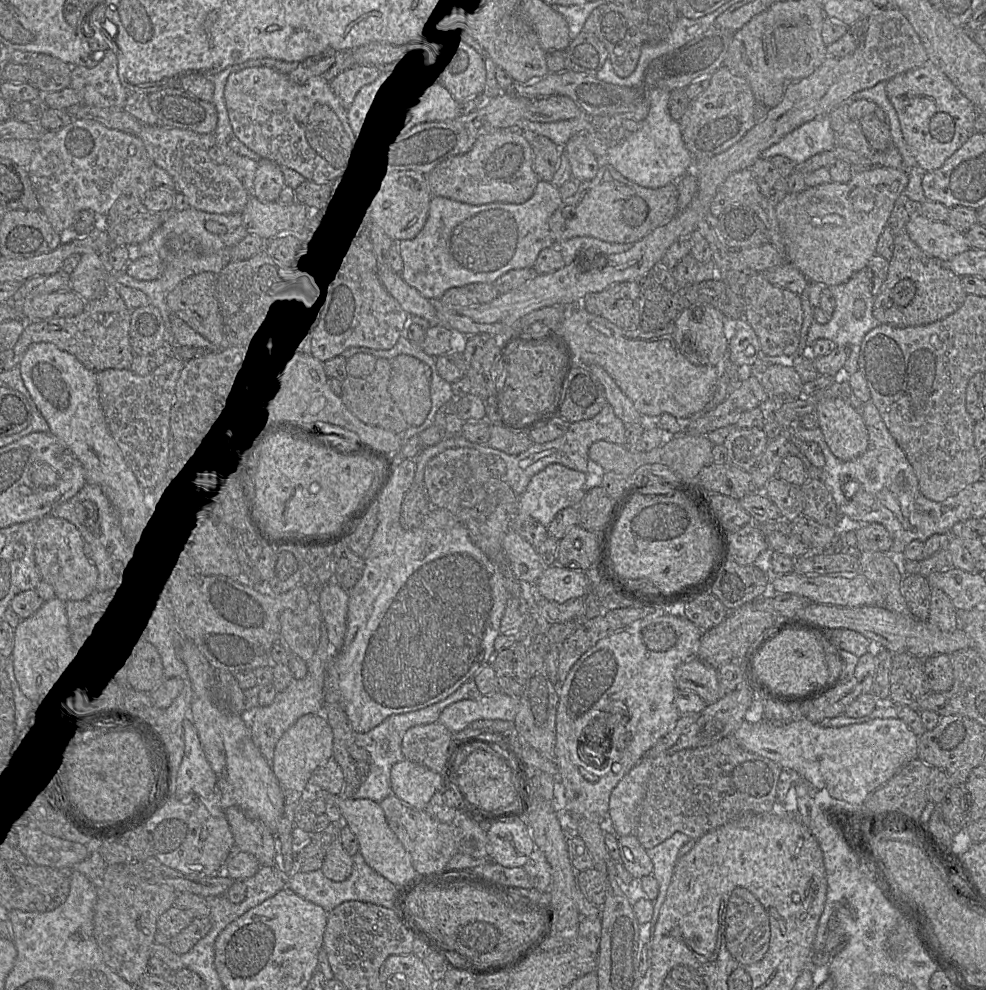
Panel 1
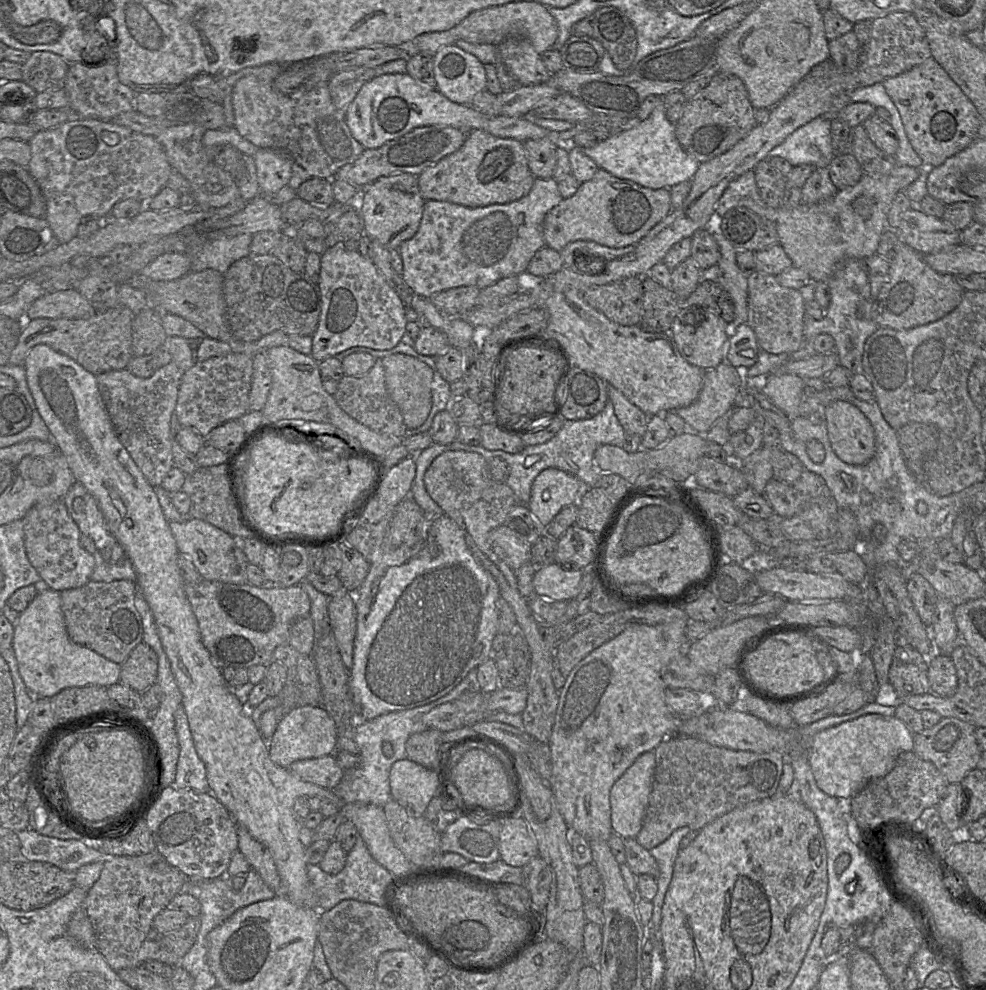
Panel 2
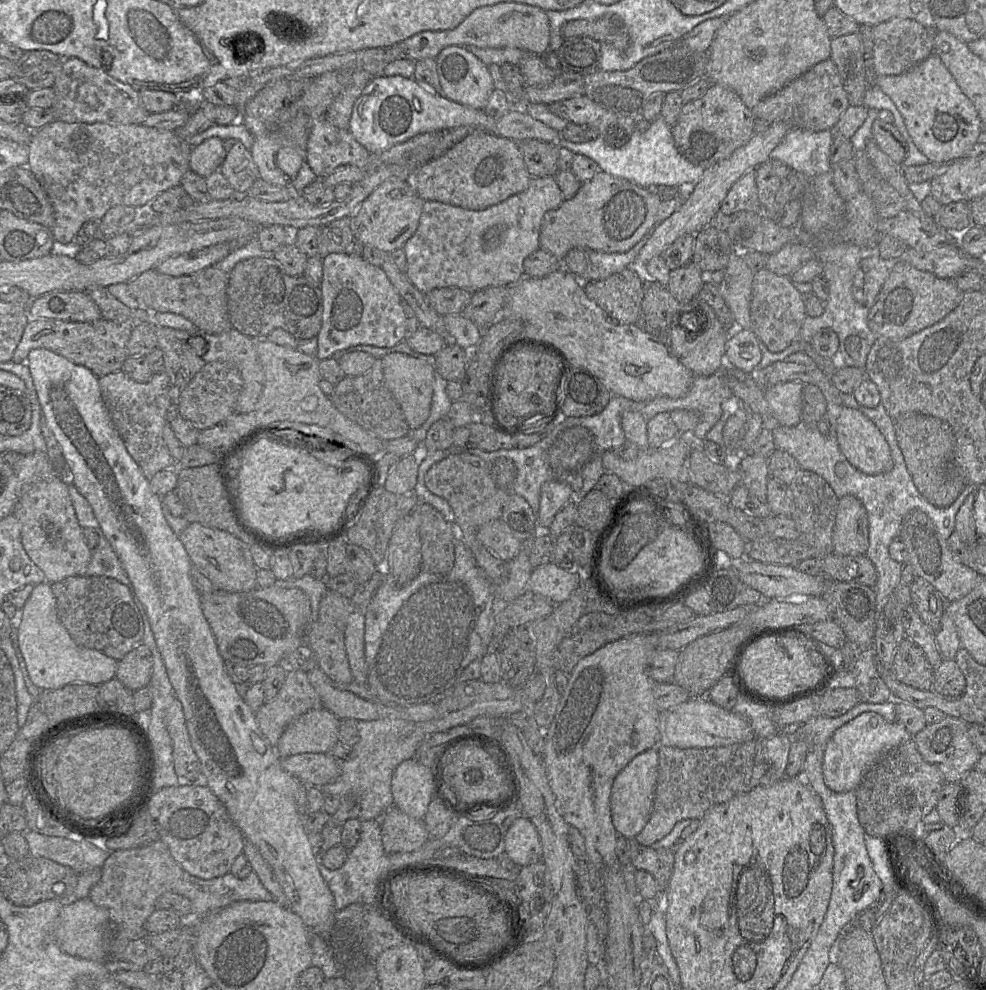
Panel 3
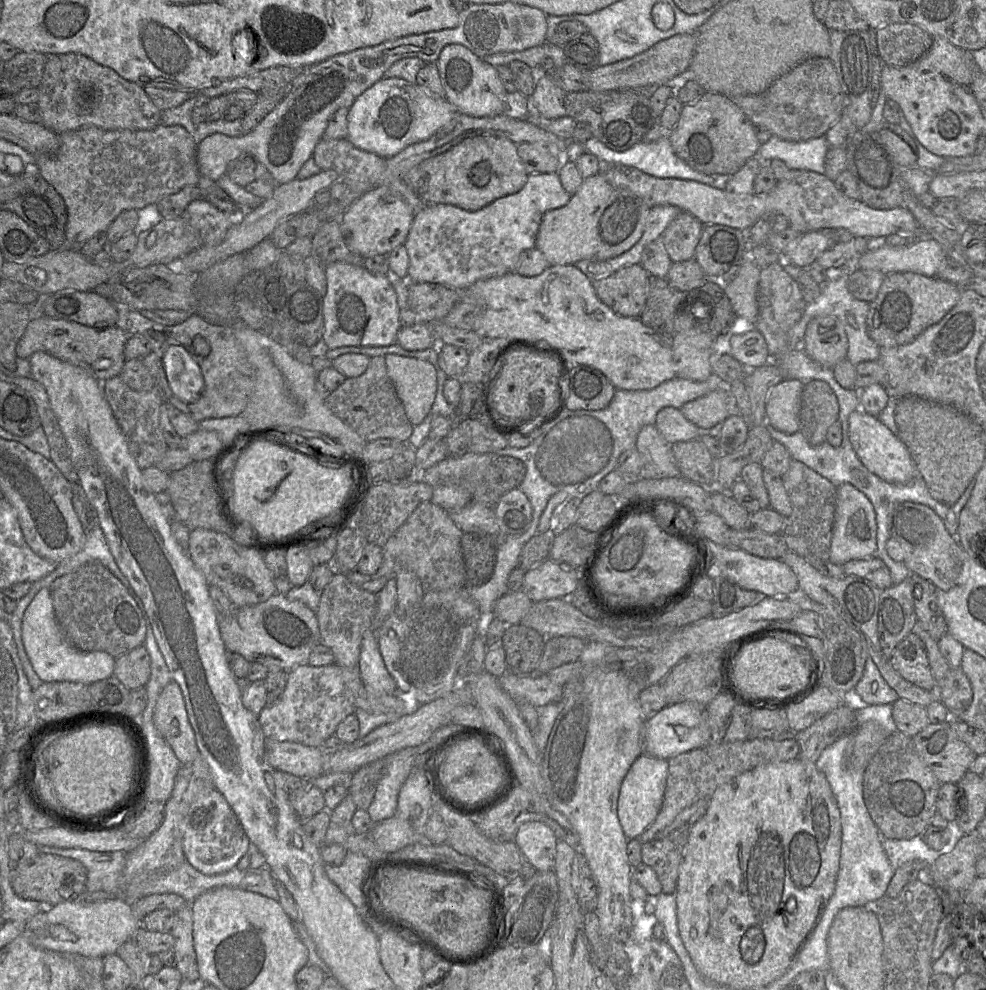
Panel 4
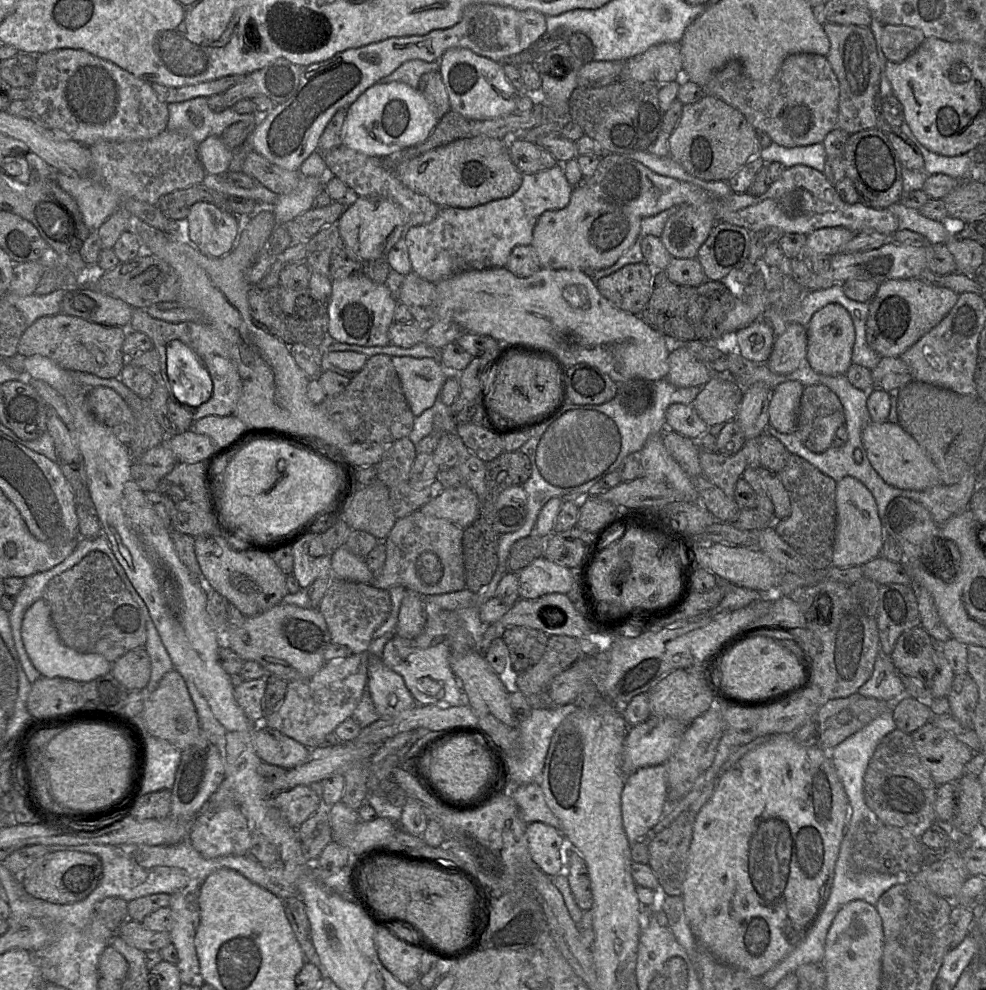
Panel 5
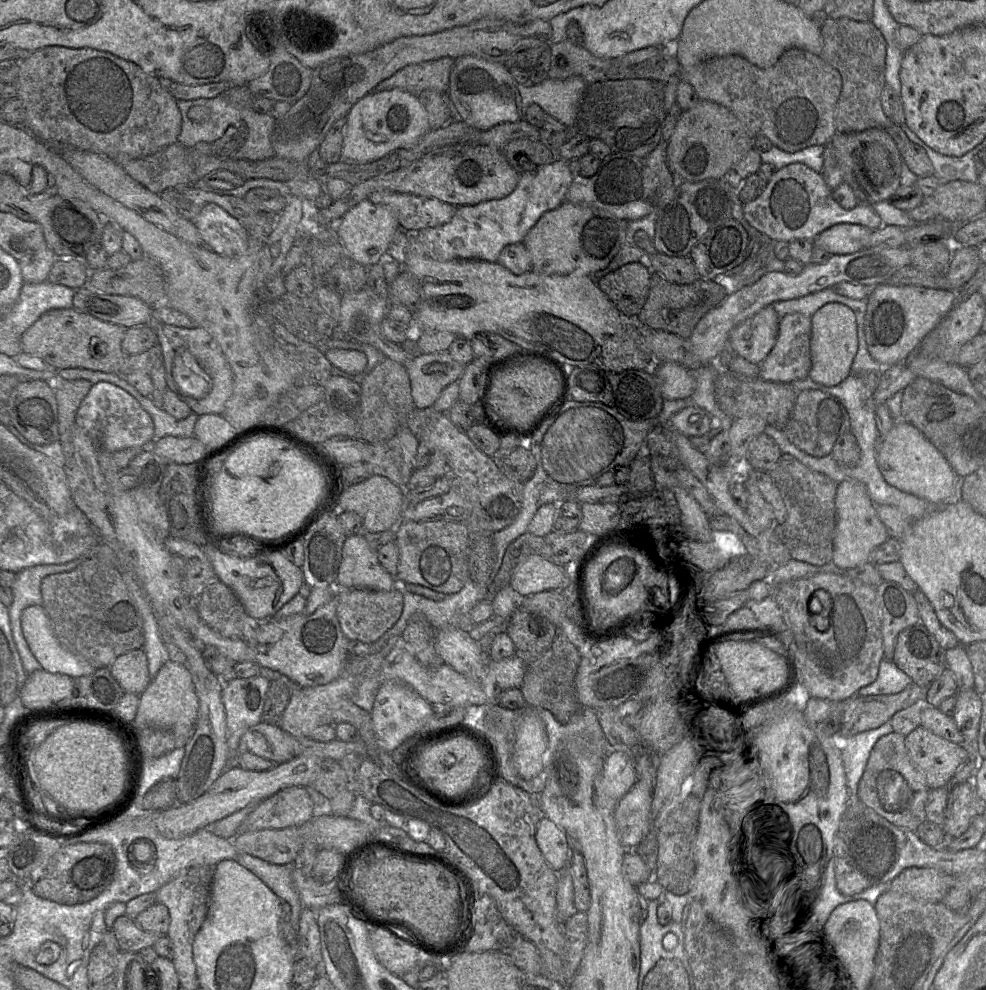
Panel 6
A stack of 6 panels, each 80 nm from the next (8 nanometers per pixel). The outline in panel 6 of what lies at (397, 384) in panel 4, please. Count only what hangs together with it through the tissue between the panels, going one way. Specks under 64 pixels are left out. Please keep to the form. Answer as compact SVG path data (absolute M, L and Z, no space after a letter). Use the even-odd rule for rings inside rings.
M448 350L419 354L404 364L407 369L414 406L425 409L433 406L442 390L458 381L465 366L453 360Z

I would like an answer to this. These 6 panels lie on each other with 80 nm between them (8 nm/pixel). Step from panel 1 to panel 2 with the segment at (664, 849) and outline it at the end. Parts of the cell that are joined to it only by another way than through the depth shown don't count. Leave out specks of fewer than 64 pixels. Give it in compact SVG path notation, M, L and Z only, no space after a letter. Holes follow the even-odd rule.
M688 827L678 828L663 843L649 850L650 854L655 858L660 870L659 877L657 878L658 891L652 900L653 915L650 922L647 924L650 930L651 941L654 939L654 935L658 939L661 939L660 926L662 906L672 880L680 842L689 832L690 828Z

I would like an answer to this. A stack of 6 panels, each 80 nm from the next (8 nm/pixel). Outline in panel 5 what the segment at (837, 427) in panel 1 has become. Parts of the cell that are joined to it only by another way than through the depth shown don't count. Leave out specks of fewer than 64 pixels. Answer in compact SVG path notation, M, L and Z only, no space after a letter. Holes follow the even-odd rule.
M871 421L862 431L862 443L872 467L888 485L921 491L939 484L939 472L931 458L898 423Z

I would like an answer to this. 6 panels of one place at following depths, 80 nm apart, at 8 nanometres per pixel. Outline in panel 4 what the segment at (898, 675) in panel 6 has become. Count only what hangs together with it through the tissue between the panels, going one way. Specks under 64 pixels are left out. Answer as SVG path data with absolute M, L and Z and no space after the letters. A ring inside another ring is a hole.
M868 656L863 675L854 687L855 697L864 704L893 704L899 699L881 676L872 658Z

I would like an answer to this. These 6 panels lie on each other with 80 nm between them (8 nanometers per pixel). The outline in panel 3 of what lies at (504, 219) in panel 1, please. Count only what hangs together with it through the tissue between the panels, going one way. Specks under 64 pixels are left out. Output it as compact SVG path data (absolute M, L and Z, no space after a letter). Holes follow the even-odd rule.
M553 176L532 177L525 191L483 210L424 201L418 228L402 247L407 261L405 274L424 294L438 288L461 288L474 293L487 287L513 285L524 277L524 260L540 248L540 227L544 214L558 208L563 201Z

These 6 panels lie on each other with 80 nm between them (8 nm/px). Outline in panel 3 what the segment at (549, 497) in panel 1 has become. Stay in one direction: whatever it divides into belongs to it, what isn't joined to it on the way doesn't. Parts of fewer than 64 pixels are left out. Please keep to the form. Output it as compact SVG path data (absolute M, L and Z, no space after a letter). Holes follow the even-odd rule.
M551 480L541 487L537 522L539 530L548 533L558 511L571 500L572 488L564 482Z

